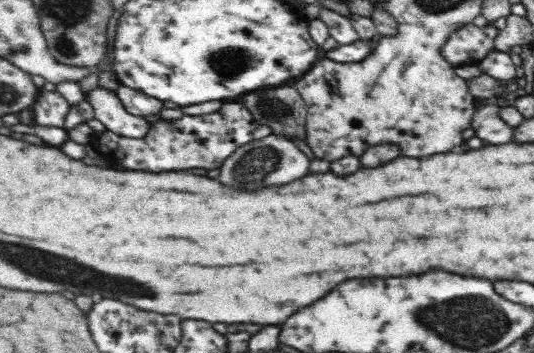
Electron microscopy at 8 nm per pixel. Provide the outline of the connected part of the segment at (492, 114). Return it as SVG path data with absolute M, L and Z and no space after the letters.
M478 105L471 129L475 129L476 136L489 141L493 145L513 143L513 129L505 120L499 117L499 105Z

